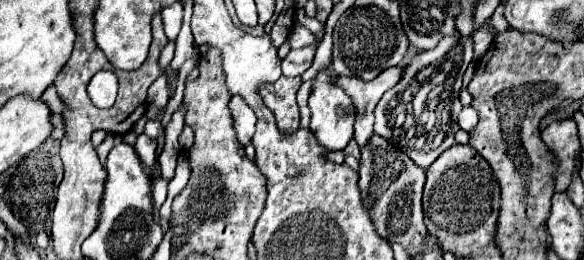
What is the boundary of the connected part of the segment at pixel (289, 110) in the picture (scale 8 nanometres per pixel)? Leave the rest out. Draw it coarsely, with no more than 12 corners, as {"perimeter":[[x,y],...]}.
{"perimeter":[[301,76],[259,88],[281,130],[299,128],[295,100]]}

